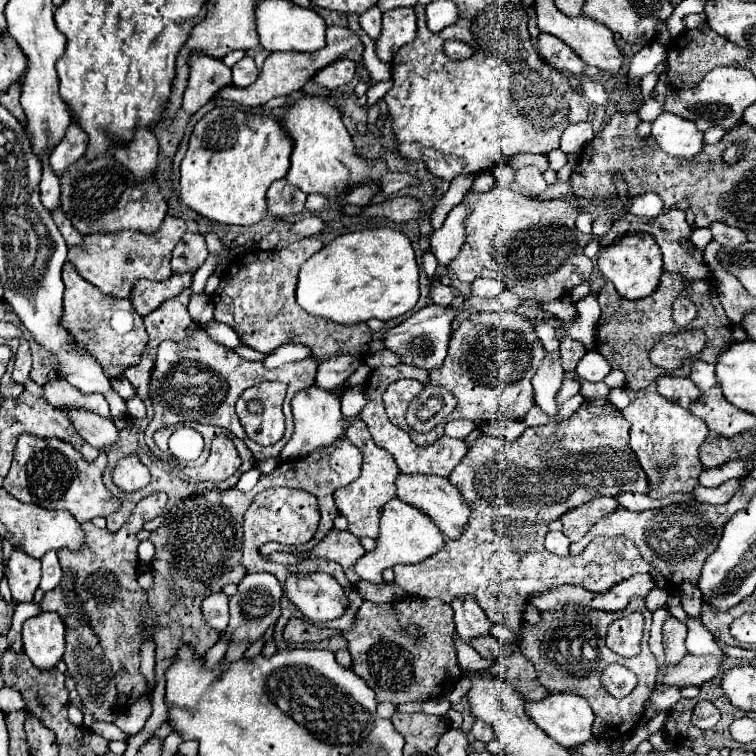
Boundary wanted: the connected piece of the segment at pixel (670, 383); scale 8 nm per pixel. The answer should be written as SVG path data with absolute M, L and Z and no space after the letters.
M660 377L656 383L658 383L658 393L674 403L680 403L680 407L690 407L692 401L700 397L700 389L696 389L696 385L690 379Z

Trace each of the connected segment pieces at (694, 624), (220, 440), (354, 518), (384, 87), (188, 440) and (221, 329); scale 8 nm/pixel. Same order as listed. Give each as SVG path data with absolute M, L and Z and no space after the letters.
M690 617L688 621L688 637L686 637L686 649L690 655L706 655L706 653L722 653L718 645L714 643L712 633L696 619Z
M221 435L213 440L208 461L200 469L192 469L190 475L198 481L224 481L240 467L238 451L232 439Z
M356 419L348 429L346 429L346 437L362 451L364 455L364 463L362 463L362 473L356 481L352 481L346 487L340 487L334 491L334 501L338 511L348 519L348 531L352 531L358 539L362 537L378 537L378 523L380 523L380 509L384 507L384 503L388 503L390 499L396 497L396 477L400 473L400 469L396 467L394 459L390 457L388 451L384 451L382 447L378 447L372 437L368 427L364 425L362 419Z
M380 81L380 83L374 83L370 89L368 89L367 95L367 103L364 106L364 109L368 111L378 99L382 99L384 95L386 95L386 91L392 87L392 83L390 81Z
M178 427L170 437L170 453L178 461L194 461L202 455L204 439L192 427Z
M212 319L210 323L204 325L204 329L206 329L208 335L214 337L216 343L222 343L226 347L238 347L240 345L240 339L238 339L236 331L230 325L226 325L226 323L218 323L218 321Z

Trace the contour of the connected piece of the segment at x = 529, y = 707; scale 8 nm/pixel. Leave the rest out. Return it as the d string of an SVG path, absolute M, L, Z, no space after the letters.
M550 693L548 697L540 699L540 701L526 701L524 705L528 717L544 731L548 733L554 741L558 741L560 745L572 749L574 745L584 743L586 739L592 737L592 723L594 723L594 713L588 705L588 701L584 701L584 697L574 695L574 693Z

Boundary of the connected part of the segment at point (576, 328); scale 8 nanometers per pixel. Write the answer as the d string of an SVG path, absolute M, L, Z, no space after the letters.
M590 293L582 297L574 307L576 317L572 321L560 321L560 325L570 339L582 343L586 349L592 349L596 345L596 327L600 319L600 305L596 295Z

